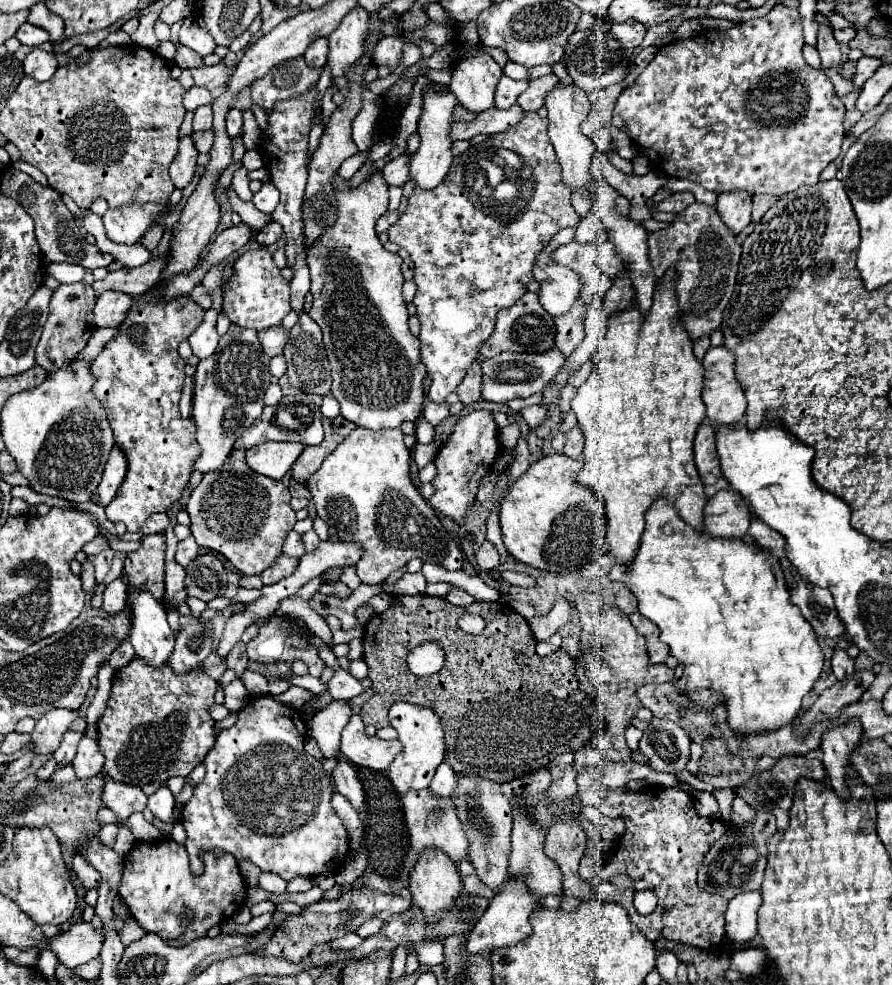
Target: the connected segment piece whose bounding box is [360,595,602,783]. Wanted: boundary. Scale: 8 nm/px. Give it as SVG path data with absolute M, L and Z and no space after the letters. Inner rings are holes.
M400 595L392 599L392 607L386 613L372 617L372 621L364 627L362 643L364 643L364 661L368 663L370 669L368 679L372 681L374 695L370 701L364 703L360 717L366 725L374 725L376 729L390 725L388 709L396 701L426 705L432 711L436 711L440 719L446 719L446 691L454 695L454 679L458 679L458 675L462 675L466 667L482 663L482 707L474 703L474 711L470 711L470 715L462 715L462 719L458 719L458 715L450 715L450 747L446 747L444 763L448 763L454 771L472 771L478 777L492 779L496 783L506 783L510 779L522 777L530 771L536 771L538 767L548 765L560 753L578 751L582 745L590 743L598 735L598 731L602 731L602 721L598 709L594 707L594 699L580 689L578 679L574 677L574 661L568 657L564 649L548 657L536 655L534 651L536 641L528 621L522 615L518 615L508 603L476 601L468 609L462 609L448 603L442 597ZM464 611L480 615L486 621L486 629L482 631L482 635L468 635L458 627L458 619L462 617ZM430 639L436 639L442 645L446 653L446 665L430 677L416 677L408 669L406 655L410 653L410 649ZM518 653L524 653L528 657L526 665L520 665L516 661Z

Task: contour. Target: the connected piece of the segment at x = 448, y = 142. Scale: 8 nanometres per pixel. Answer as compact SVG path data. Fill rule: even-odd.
M426 83L422 87L422 113L418 117L418 135L420 135L420 147L410 157L410 179L416 181L416 187L422 189L434 189L448 173L450 163L454 159L452 155L452 139L450 139L450 127L454 123L452 109L456 105L456 97L452 91L446 91L440 83Z

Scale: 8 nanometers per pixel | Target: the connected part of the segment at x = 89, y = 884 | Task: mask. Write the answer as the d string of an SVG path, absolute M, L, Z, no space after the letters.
M76 855L76 857L74 857L72 869L76 871L78 879L82 881L82 885L84 885L86 889L96 889L96 887L98 887L98 883L100 883L100 875L98 875L98 871L96 871L96 869L94 869L82 855Z

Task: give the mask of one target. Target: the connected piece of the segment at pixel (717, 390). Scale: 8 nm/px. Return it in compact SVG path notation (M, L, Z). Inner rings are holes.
M724 345L718 347L710 347L702 359L704 363L704 391L702 391L702 399L706 405L706 413L708 419L714 425L730 425L734 421L740 421L744 417L746 411L746 397L744 397L744 389L740 387L738 379L736 379L736 371L734 371L734 363L736 363L736 355L732 355Z

